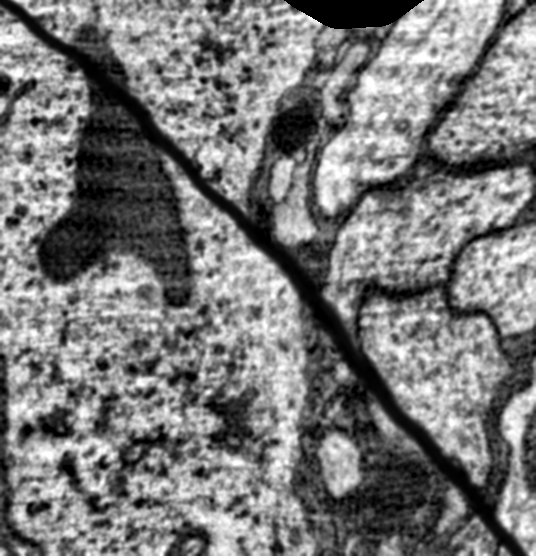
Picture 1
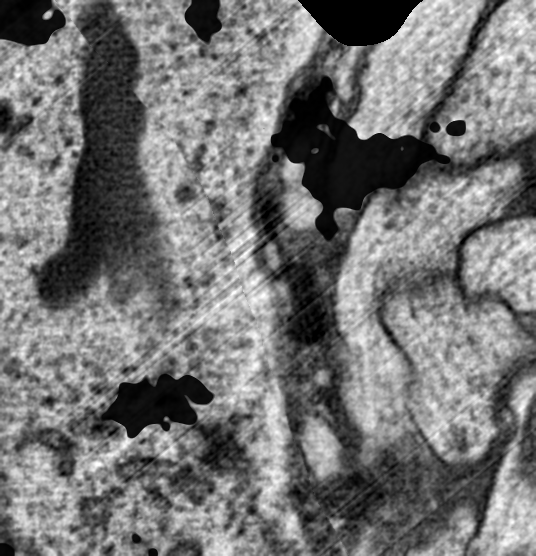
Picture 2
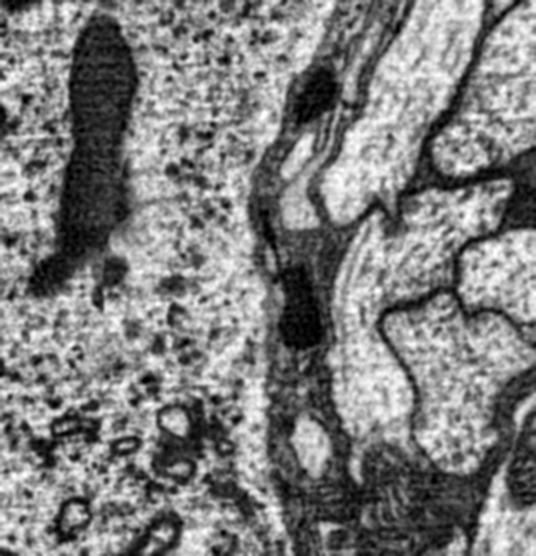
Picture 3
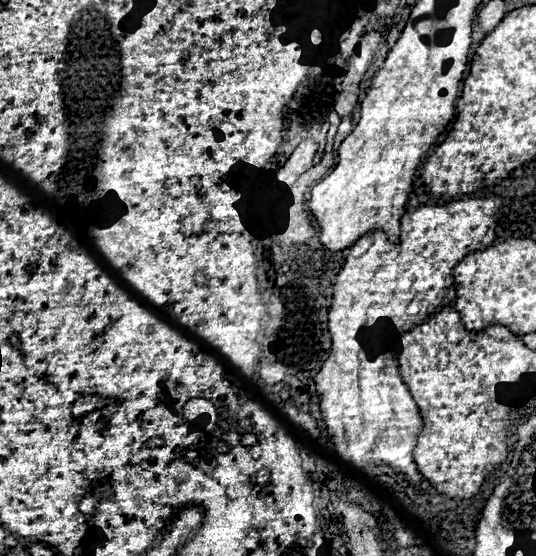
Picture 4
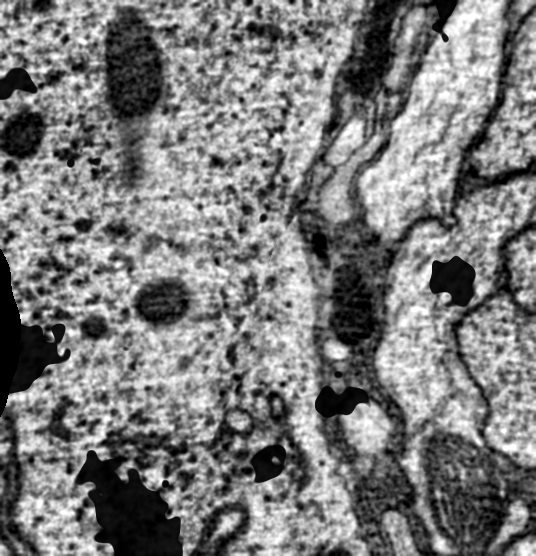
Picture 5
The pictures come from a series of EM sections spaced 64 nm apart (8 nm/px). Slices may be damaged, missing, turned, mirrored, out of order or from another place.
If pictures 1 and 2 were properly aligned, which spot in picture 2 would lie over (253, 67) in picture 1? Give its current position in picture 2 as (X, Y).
(265, 44)

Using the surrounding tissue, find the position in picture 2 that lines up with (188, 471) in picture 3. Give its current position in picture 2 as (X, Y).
(206, 491)

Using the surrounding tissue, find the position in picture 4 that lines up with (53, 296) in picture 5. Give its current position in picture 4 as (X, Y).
(30, 249)

